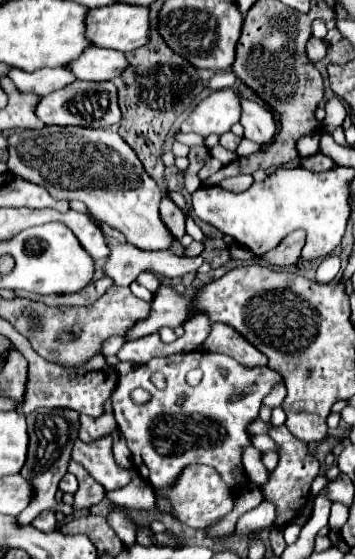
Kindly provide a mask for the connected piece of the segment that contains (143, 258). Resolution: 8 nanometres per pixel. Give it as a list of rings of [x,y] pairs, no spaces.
[[[105,235],[105,239],[111,247],[111,255],[107,257],[107,263],[105,263],[105,273],[115,281],[115,285],[129,287],[135,281],[135,277],[143,271],[151,271],[151,273],[157,273],[157,275],[163,275],[169,279],[177,279],[191,271],[197,271],[203,263],[203,257],[177,257],[175,253],[169,253],[169,251],[139,251],[127,241],[119,243],[117,239],[113,239],[109,235]]]

